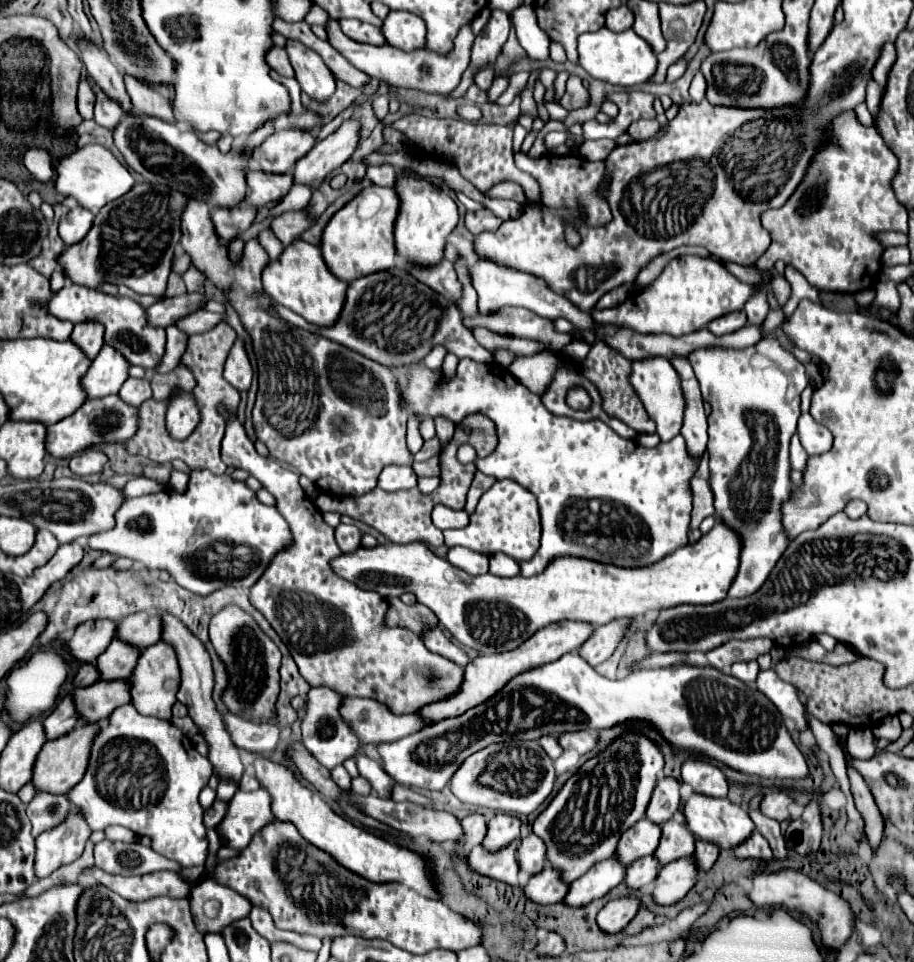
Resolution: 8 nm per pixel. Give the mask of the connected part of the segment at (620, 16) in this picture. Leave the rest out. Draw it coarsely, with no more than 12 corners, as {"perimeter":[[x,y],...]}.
{"perimeter":[[625,5],[607,13],[607,29],[627,31],[633,13]]}

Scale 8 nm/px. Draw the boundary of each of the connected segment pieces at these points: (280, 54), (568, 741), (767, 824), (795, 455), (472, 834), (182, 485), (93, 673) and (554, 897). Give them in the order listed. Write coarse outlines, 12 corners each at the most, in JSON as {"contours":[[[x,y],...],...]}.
{"contours":[[[273,47],[267,63],[279,75],[293,77],[285,49]],[[589,731],[563,733],[557,741],[563,749],[575,749],[581,755],[595,745]],[[763,795],[749,801],[749,817],[761,835],[771,843],[773,855],[787,855],[779,823],[759,809]],[[797,435],[791,439],[793,469],[805,473],[807,453]],[[471,813],[461,821],[465,839],[461,855],[481,843],[487,829],[487,817]],[[173,470],[168,485],[182,493],[187,489],[188,474]],[[83,663],[77,671],[75,687],[97,683],[101,673],[93,663]],[[549,863],[533,875],[525,895],[541,905],[559,903],[569,893],[561,873]]]}

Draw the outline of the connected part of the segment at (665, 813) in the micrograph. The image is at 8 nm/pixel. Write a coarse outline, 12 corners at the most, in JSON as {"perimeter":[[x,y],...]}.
{"perimeter":[[661,777],[655,785],[647,817],[663,825],[681,801],[679,781]]}

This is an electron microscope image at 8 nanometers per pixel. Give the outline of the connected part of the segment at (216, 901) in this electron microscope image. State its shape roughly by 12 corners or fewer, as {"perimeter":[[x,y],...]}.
{"perimeter":[[205,877],[191,889],[201,933],[221,929],[251,911],[251,901]]}

